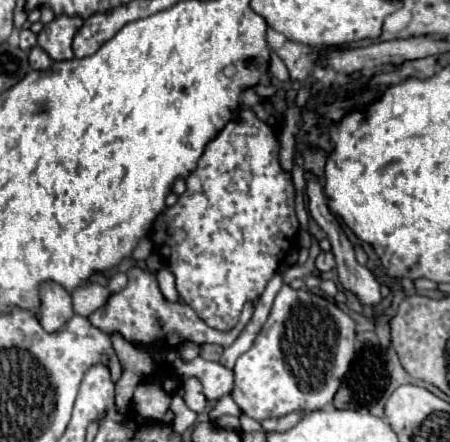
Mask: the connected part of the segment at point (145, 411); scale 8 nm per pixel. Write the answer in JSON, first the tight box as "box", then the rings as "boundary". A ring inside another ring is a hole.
{"box":[132,381,172,421],"boundary":[[[156,381],[152,385],[140,383],[134,391],[132,405],[140,417],[148,421],[162,421],[170,407],[170,399],[172,397],[168,397],[168,393],[164,393],[164,389],[156,385]]]}

